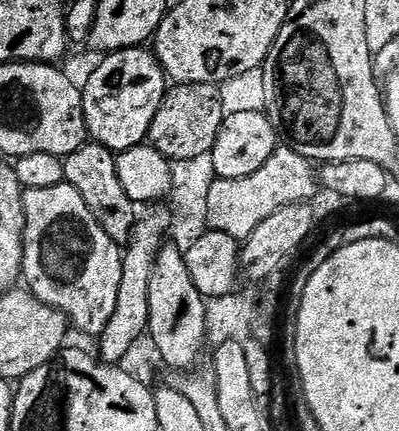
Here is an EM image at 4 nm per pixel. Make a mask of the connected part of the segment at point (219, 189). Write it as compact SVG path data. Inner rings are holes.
M279 146L263 168L252 176L219 178L211 184L208 194L208 228L224 232L239 242L246 240L270 216L280 208L296 202L310 202L320 192L320 183L313 163L300 156L291 146Z

